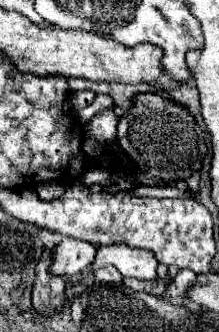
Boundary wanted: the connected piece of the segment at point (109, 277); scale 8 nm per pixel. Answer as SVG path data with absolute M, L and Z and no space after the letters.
M106 265L104 269L96 269L94 271L94 277L102 283L120 283L122 281L122 275L118 269L112 269L112 265Z

